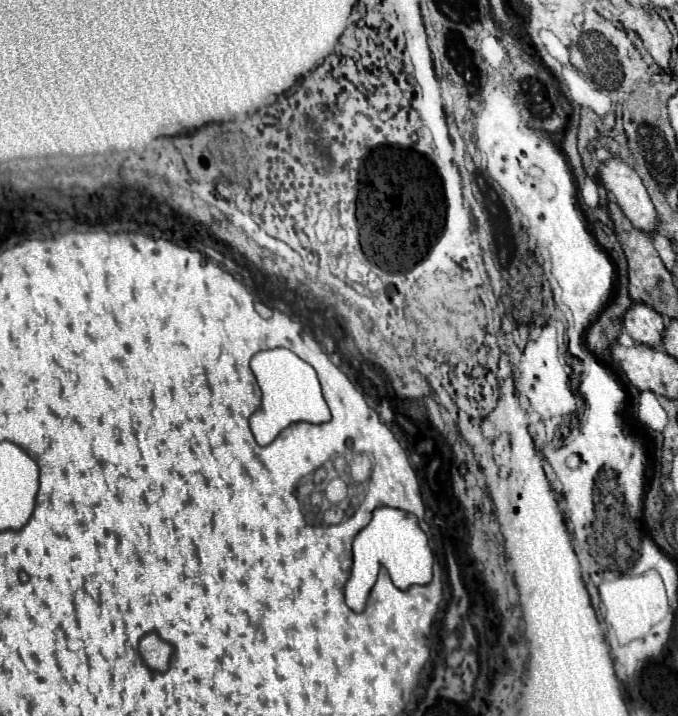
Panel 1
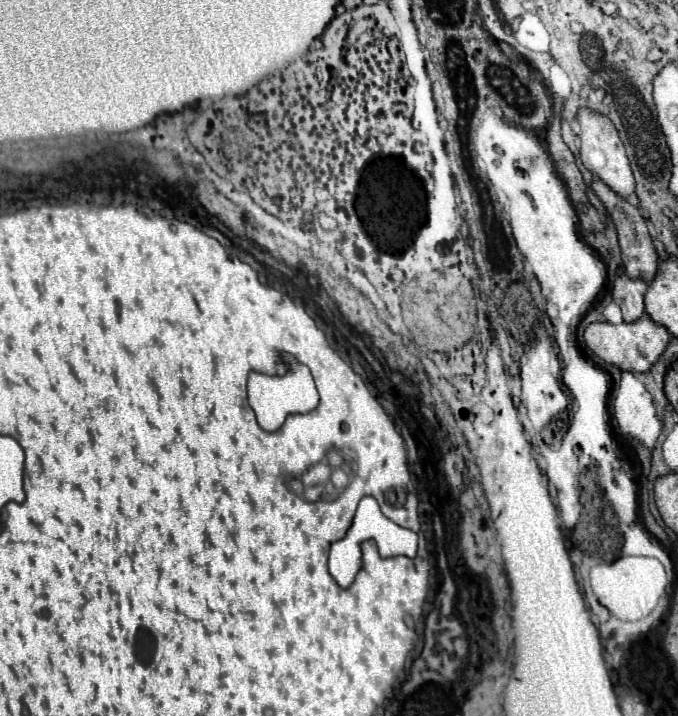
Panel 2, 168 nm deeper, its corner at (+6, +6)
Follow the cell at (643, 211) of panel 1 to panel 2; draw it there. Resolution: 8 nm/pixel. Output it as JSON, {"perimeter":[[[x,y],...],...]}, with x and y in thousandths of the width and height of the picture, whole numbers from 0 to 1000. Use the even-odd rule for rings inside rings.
{"perimeter":[[[855,151],[850,168],[855,173],[855,223],[858,223],[858,229],[876,246],[882,246],[888,254],[894,254],[909,271],[914,271],[917,277],[929,277],[935,271],[938,257],[935,257],[935,246],[929,237],[929,226],[923,221],[920,201],[912,190],[909,176],[903,173],[903,168],[873,151]]]}

